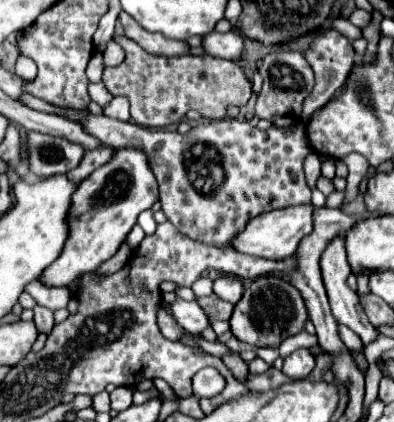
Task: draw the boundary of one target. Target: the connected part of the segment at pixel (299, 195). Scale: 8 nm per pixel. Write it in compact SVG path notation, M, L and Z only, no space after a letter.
M90 114L82 122L82 126L86 128L86 132L92 132L92 136L102 140L104 144L110 144L116 150L136 148L148 156L148 164L160 186L160 202L166 218L176 228L180 228L180 232L192 236L194 240L216 246L230 246L232 236L236 236L236 232L244 228L248 218L276 208L310 204L310 188L306 186L304 180L302 162L312 152L312 148L306 140L304 124L300 124L296 132L282 132L280 128L260 130L246 120L240 122L236 118L222 118L210 124L194 126L188 134L178 134L164 130L148 130L132 122L112 120L104 114L102 116Z

